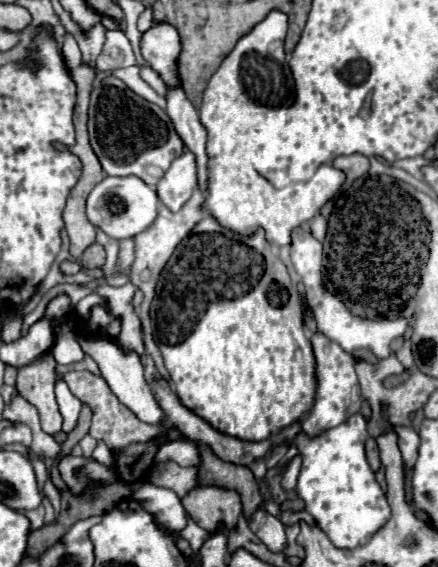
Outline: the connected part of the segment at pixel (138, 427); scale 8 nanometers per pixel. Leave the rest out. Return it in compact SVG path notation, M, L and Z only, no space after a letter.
M80 370L80 372L66 372L64 376L64 382L68 384L70 392L80 400L80 402L86 402L92 406L92 426L90 426L90 436L104 442L108 448L112 450L122 450L130 444L138 444L138 442L148 442L148 440L154 440L156 436L160 436L164 432L162 426L150 426L150 424L144 424L138 420L138 416L128 408L128 406L122 406L120 400L114 396L114 392L108 388L106 380L102 376L94 376L92 372L88 370Z

